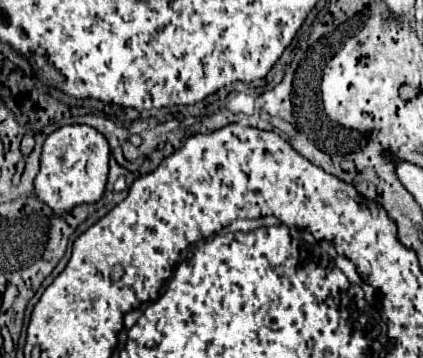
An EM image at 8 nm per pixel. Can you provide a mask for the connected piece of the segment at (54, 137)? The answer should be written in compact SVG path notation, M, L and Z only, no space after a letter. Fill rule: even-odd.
M87 124L61 126L51 132L43 144L41 170L35 178L35 194L49 204L57 214L69 212L77 204L99 202L109 174L109 142L107 138Z

